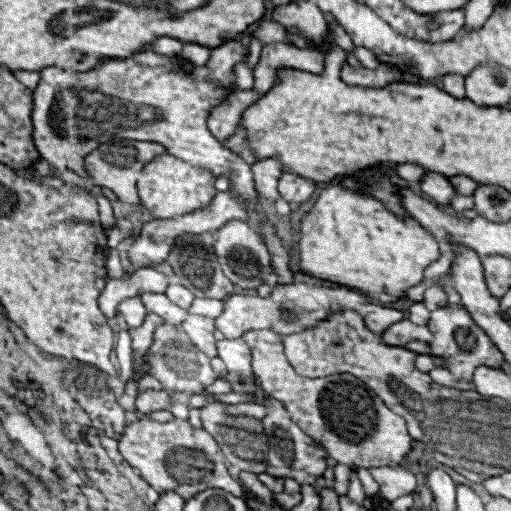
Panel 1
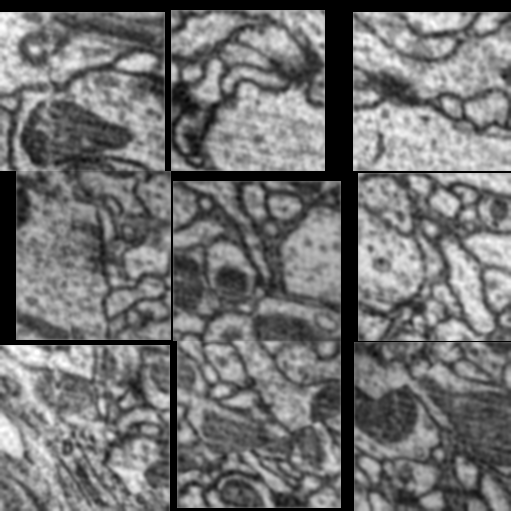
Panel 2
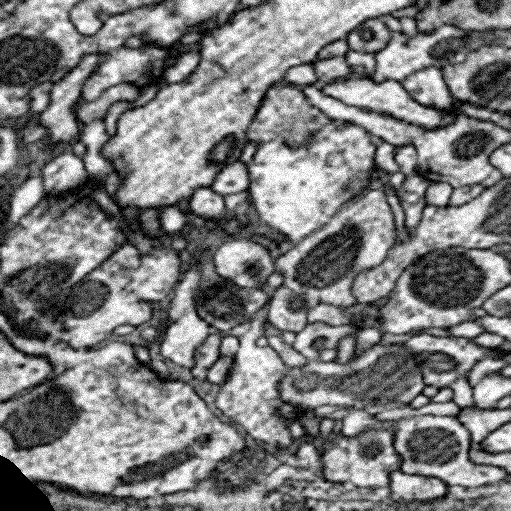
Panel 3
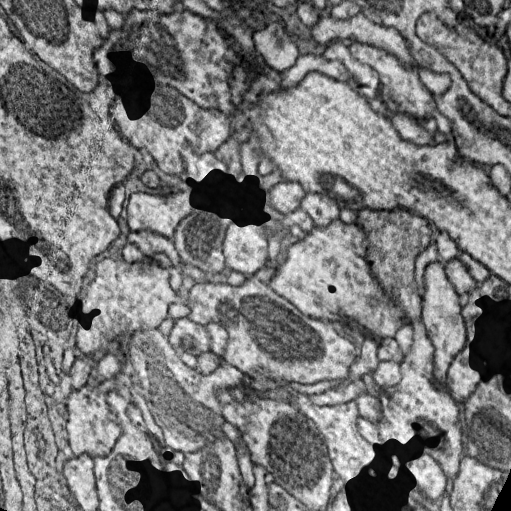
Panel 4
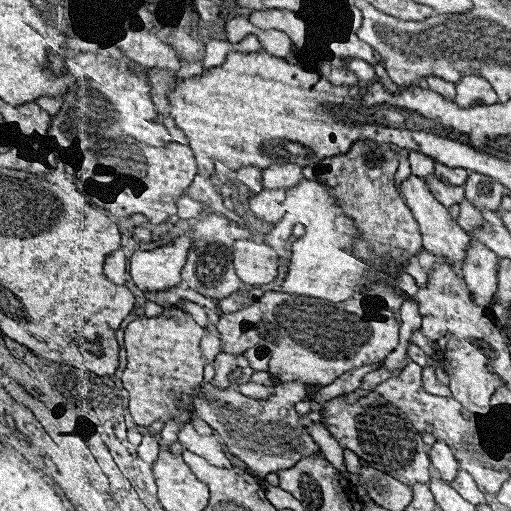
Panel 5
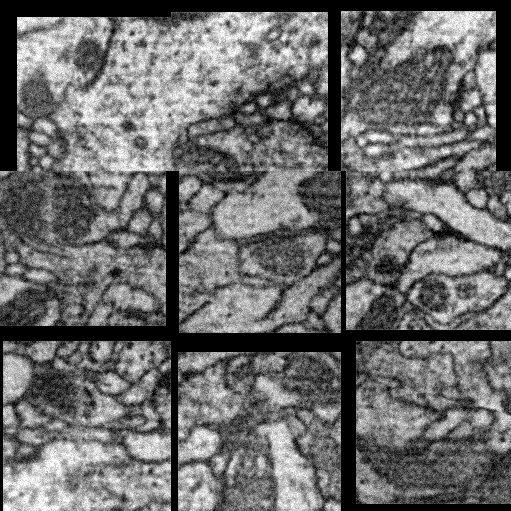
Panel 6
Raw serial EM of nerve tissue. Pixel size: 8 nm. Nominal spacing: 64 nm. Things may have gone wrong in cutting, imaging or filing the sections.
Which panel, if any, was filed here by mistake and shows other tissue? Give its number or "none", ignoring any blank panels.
6

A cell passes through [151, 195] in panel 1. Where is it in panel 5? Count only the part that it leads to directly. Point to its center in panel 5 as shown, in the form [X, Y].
[186, 208]

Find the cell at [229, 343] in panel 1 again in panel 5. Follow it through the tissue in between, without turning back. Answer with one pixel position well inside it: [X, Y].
[230, 369]

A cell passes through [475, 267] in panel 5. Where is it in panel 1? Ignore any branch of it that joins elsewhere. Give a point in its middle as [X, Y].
[498, 273]

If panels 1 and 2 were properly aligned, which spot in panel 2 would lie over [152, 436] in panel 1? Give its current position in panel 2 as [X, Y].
[136, 448]

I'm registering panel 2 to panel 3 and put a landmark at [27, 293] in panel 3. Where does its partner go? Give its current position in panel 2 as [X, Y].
[60, 124]

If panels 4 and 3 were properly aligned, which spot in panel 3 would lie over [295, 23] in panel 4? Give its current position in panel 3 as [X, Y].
[45, 148]

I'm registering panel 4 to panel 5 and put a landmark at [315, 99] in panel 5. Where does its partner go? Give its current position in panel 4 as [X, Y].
[377, 147]

